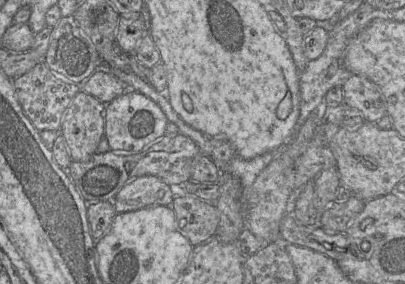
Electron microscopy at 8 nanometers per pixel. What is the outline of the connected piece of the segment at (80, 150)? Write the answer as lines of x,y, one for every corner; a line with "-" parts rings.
79,91
68,106
59,134
67,144
72,161
89,160
104,137
105,104
92,95

